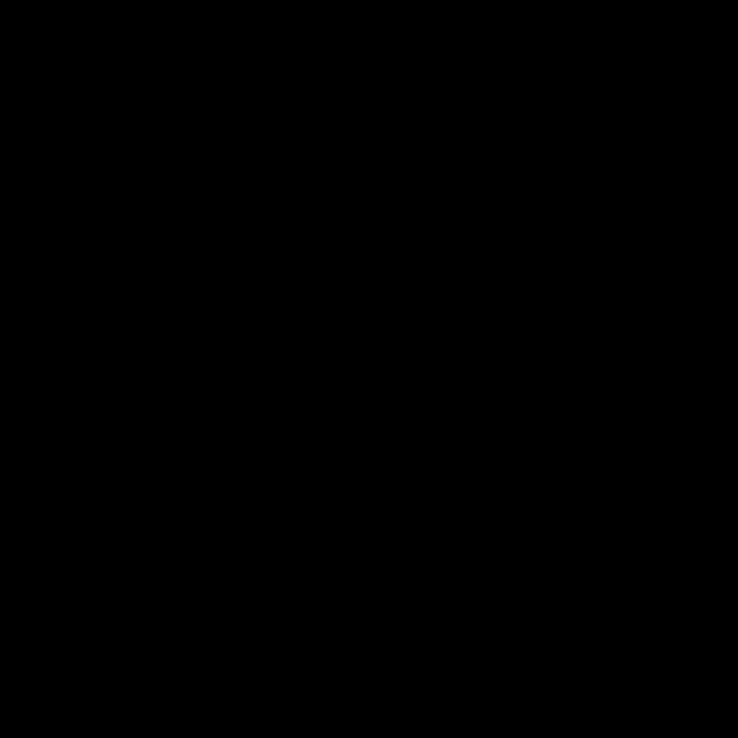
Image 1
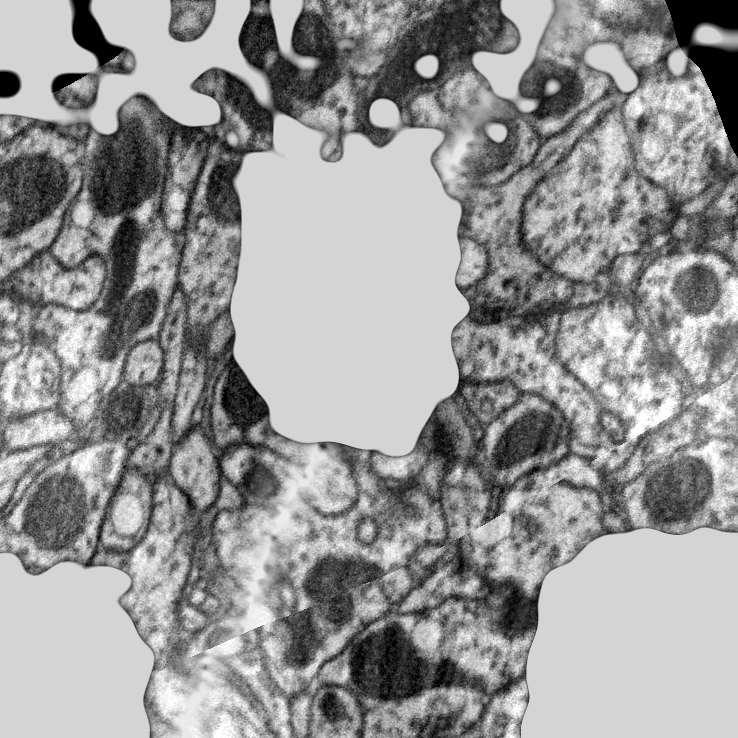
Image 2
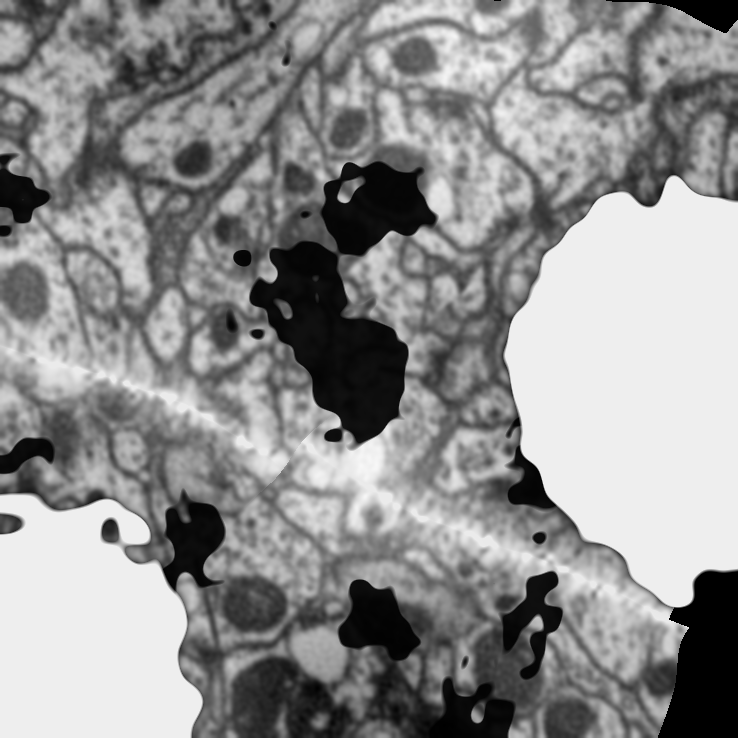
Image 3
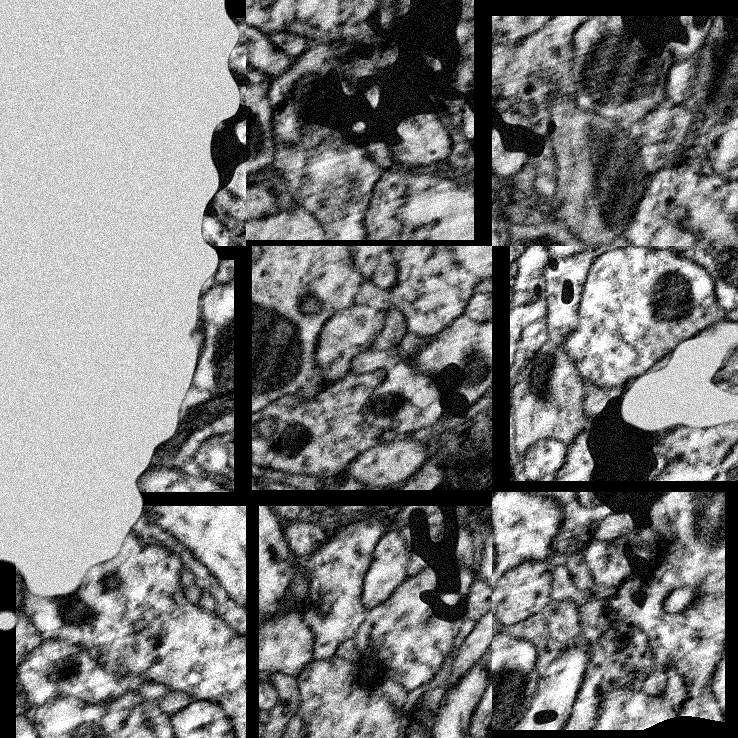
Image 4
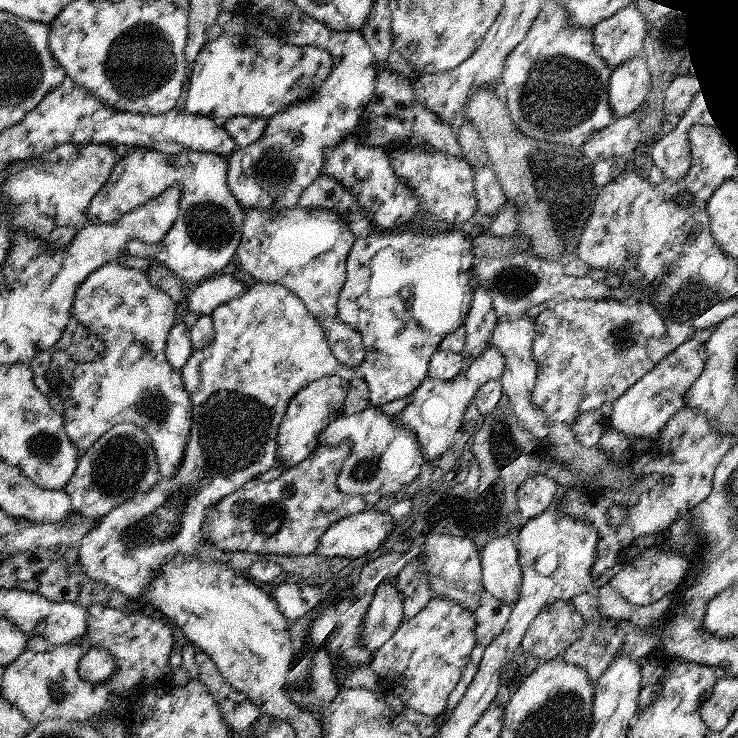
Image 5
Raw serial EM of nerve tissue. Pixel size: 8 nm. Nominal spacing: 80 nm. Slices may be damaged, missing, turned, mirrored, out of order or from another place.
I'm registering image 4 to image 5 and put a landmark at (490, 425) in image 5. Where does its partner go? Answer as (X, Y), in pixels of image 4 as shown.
(532, 364)

